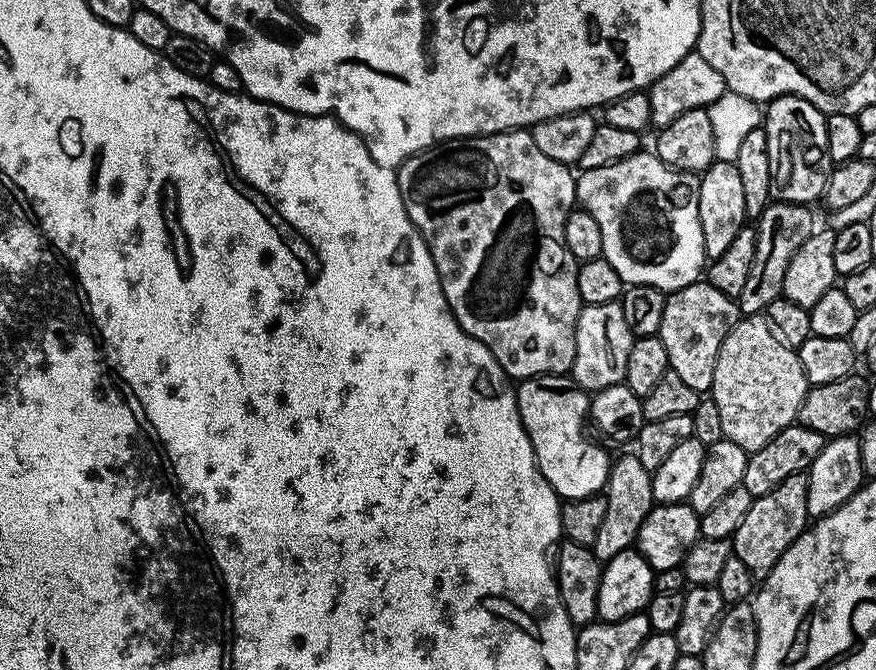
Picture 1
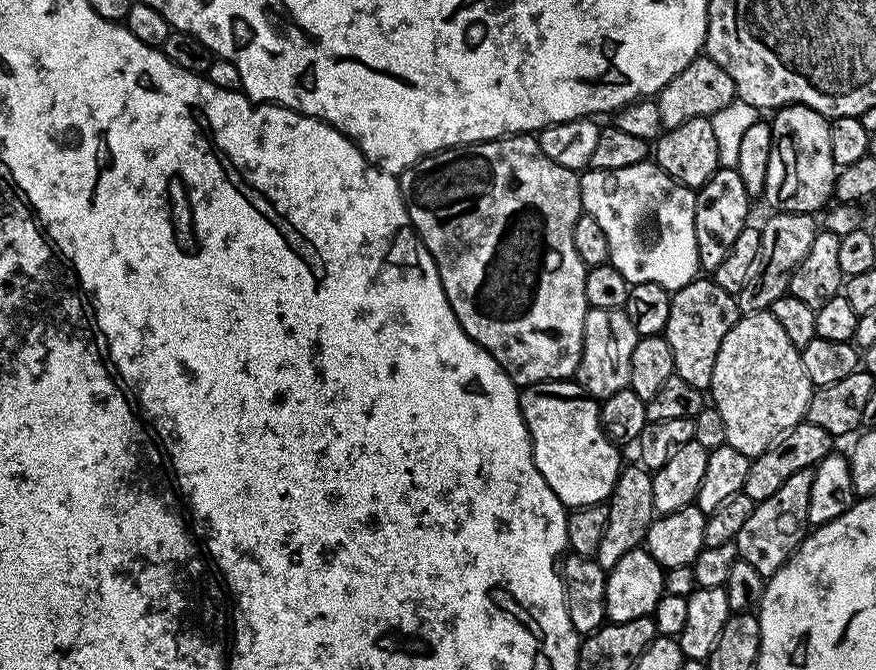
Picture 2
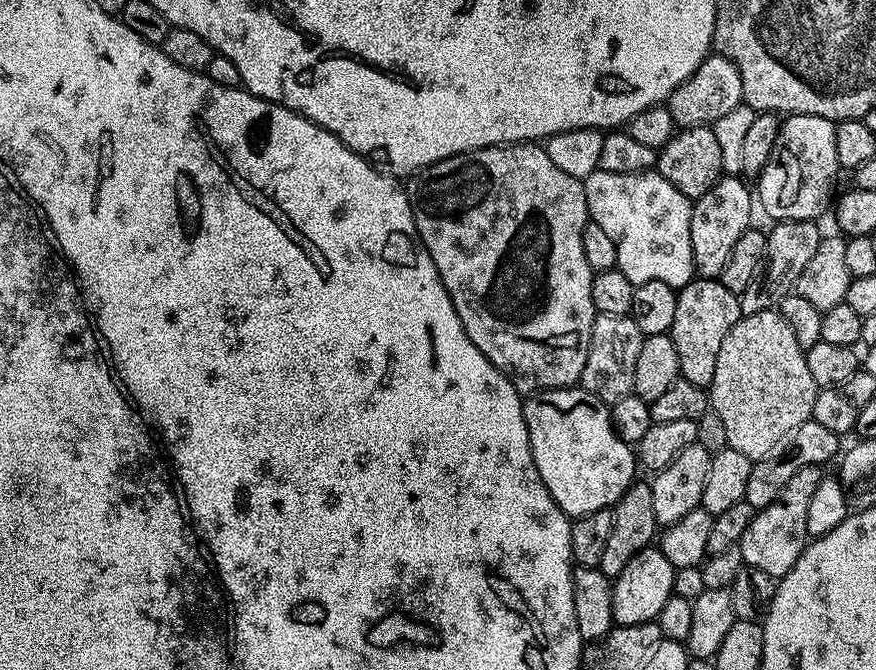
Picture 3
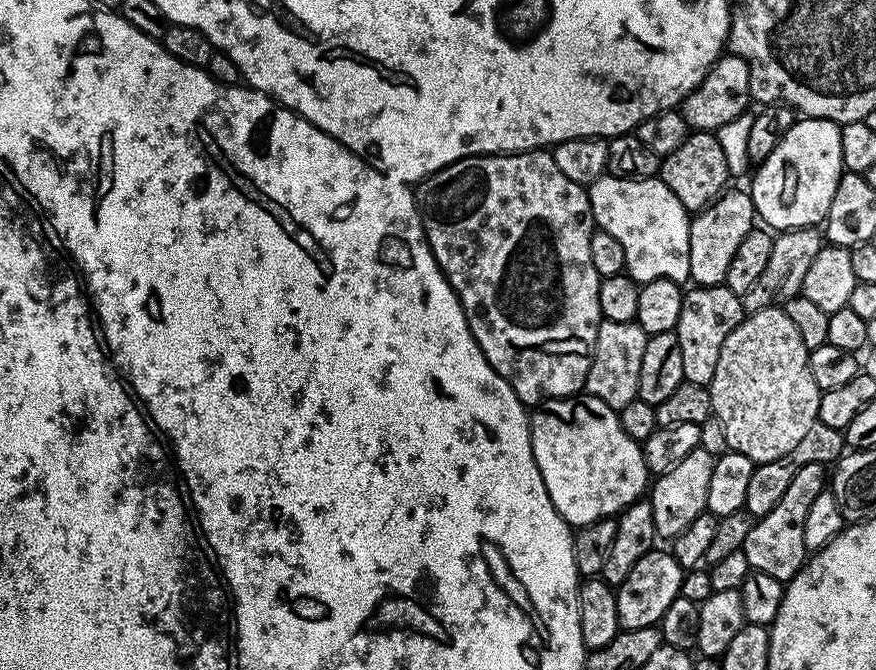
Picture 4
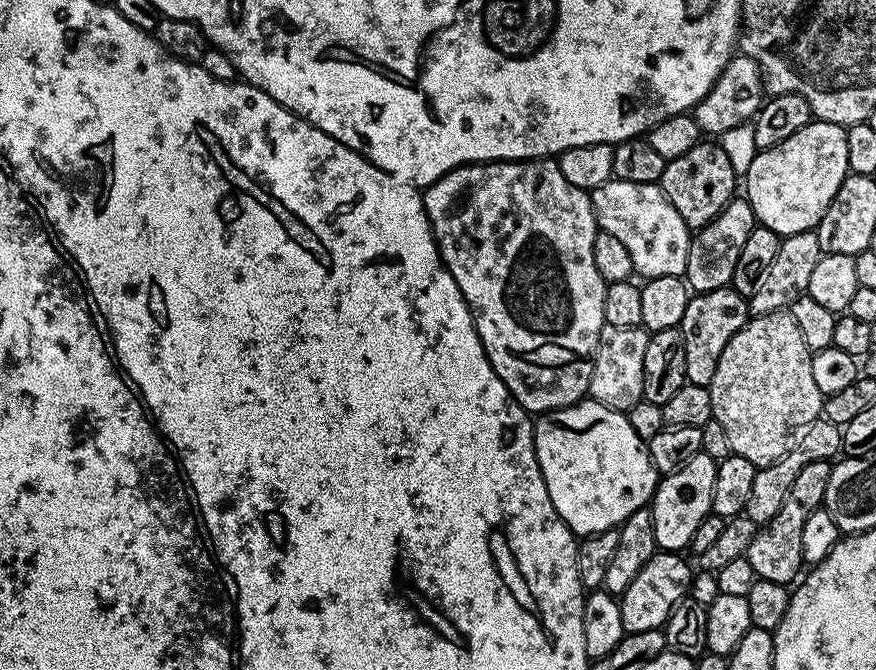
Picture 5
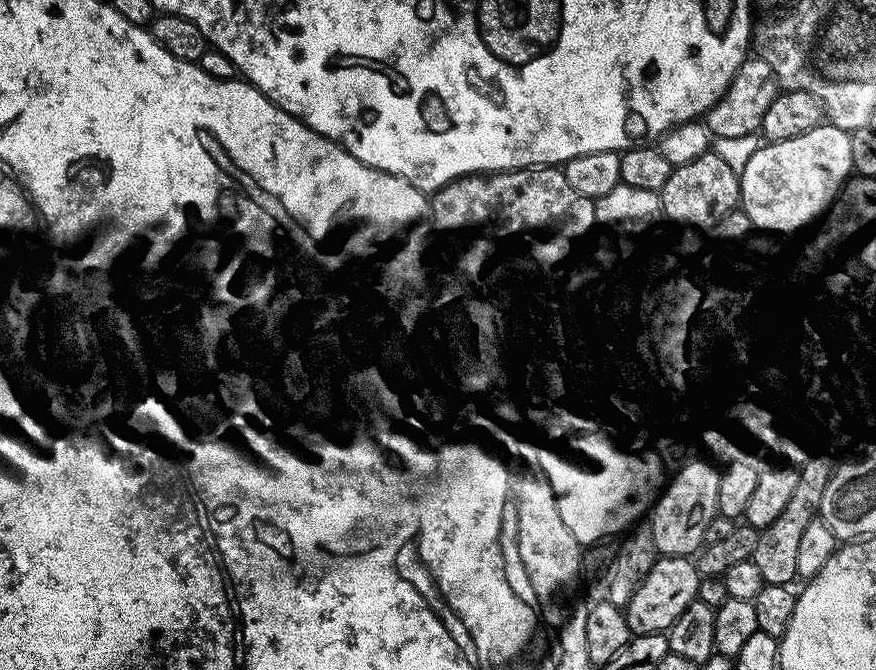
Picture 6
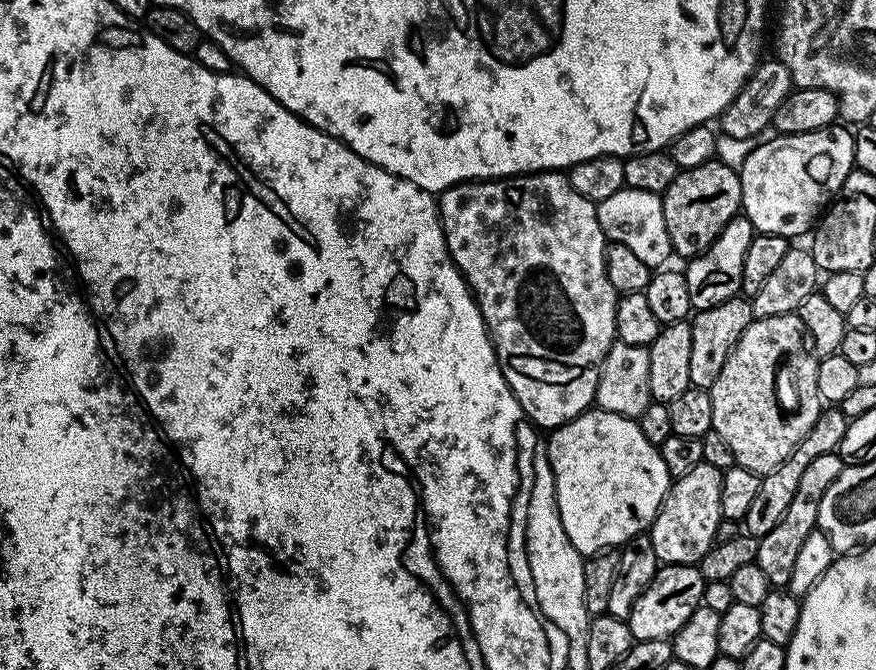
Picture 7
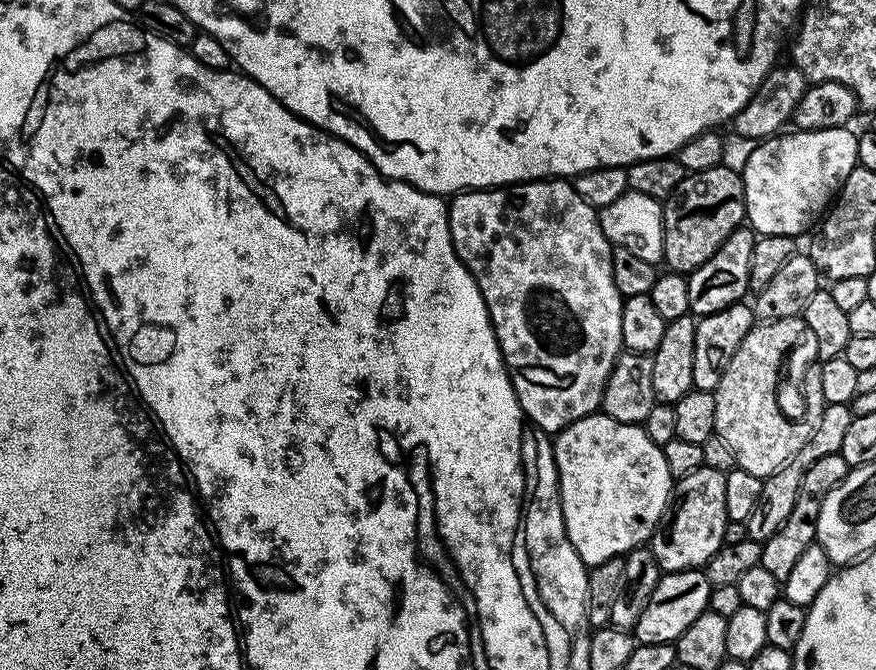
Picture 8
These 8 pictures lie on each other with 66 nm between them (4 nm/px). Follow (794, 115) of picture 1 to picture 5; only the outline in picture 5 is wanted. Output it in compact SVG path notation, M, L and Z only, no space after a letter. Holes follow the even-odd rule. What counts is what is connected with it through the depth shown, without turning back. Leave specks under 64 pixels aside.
M813 119L811 124L802 126L802 130L790 134L786 142L757 151L754 162L750 162L750 170L746 173L748 180L746 198L754 210L757 221L763 227L774 230L782 238L793 236L799 232L813 231L820 225L822 214L826 214L830 202L834 202L834 194L838 194L838 186L842 186L847 175L849 171L845 129L839 124Z

